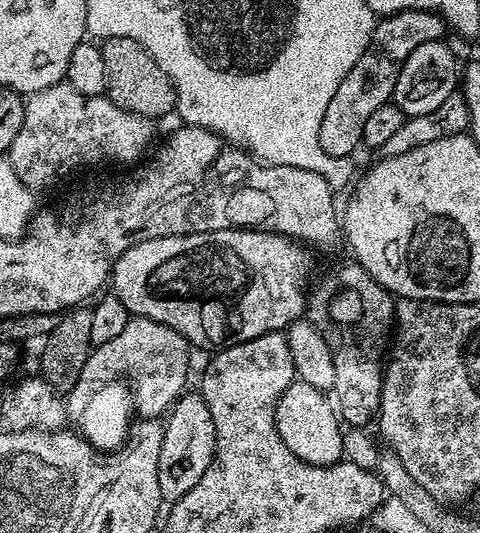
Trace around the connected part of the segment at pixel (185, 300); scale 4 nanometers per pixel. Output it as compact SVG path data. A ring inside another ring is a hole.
M239 227L214 233L154 237L134 244L118 257L112 267L110 291L126 305L129 316L170 325L182 333L193 348L229 347L271 331L283 332L305 314L304 274L308 271L308 263L303 250L305 248L297 240L286 235Z

